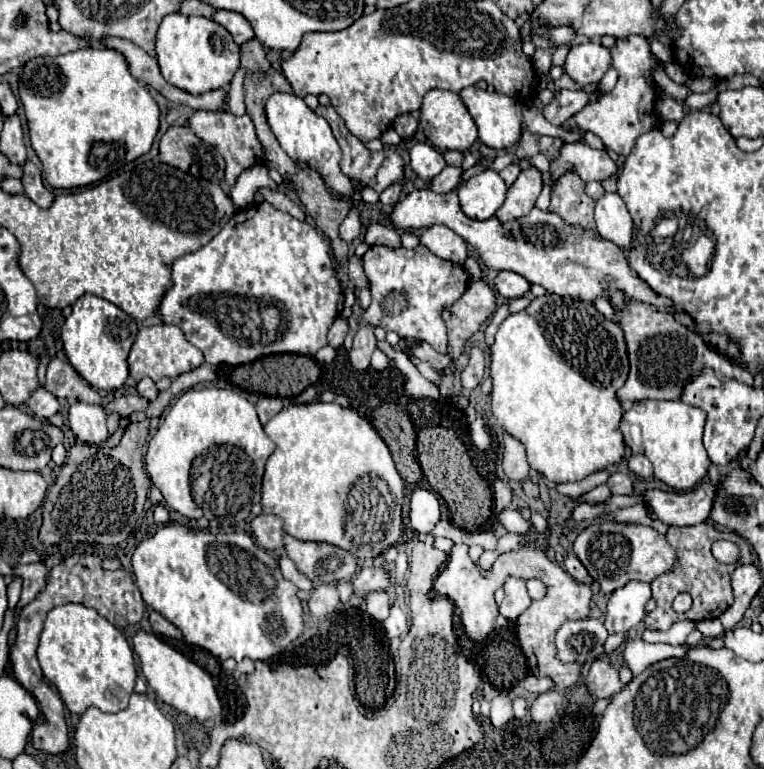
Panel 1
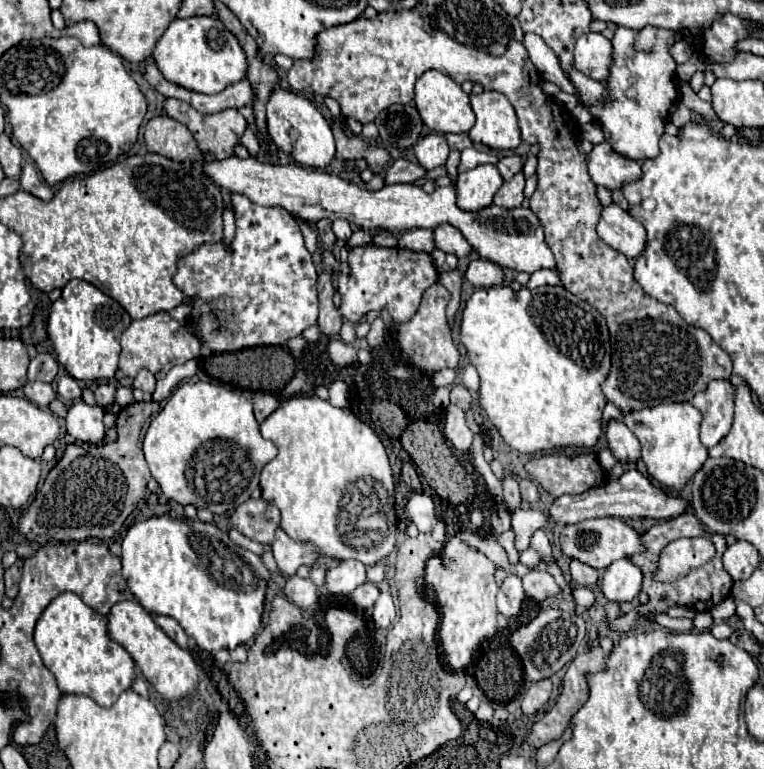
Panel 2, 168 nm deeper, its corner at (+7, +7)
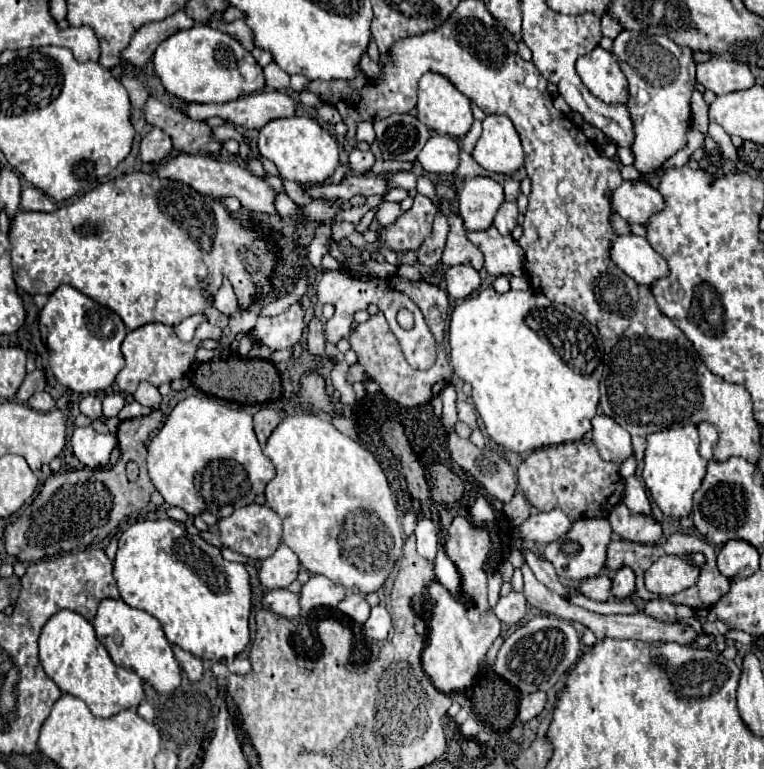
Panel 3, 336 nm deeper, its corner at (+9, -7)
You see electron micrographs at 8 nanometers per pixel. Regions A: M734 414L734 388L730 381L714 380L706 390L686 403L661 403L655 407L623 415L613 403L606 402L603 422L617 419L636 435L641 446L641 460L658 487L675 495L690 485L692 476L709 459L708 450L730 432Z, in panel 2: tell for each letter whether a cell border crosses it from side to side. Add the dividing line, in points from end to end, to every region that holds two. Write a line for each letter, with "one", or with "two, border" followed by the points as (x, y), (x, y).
A: two, border (691, 402), (701, 414), (701, 421), (698, 427), (699, 439), (709, 449)

